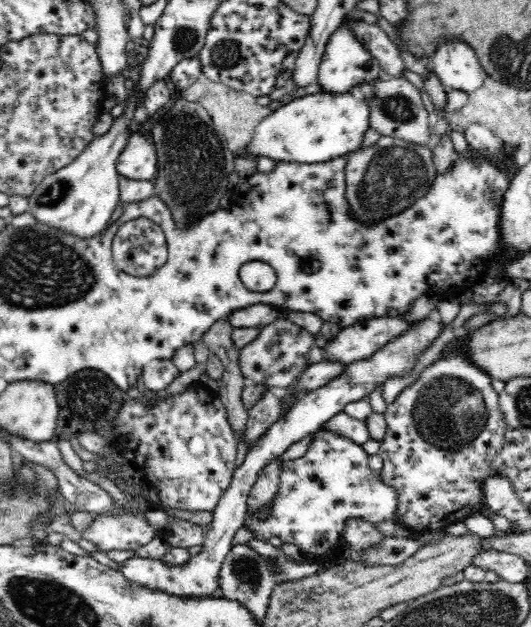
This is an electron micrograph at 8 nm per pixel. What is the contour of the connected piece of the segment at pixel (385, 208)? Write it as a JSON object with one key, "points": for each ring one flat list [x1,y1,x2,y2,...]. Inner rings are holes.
{"points":[[381,136,376,144,347,155,344,196,349,216,363,224,374,224,402,212,422,198,438,176,432,163,433,146,420,146,402,139]]}

